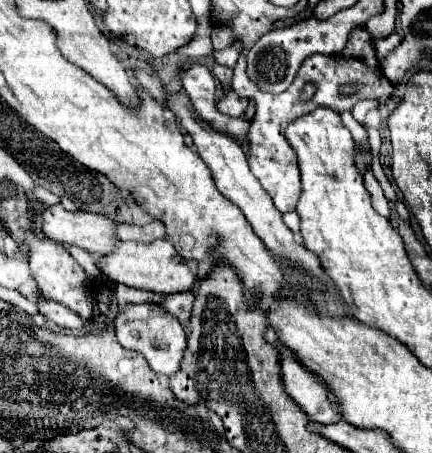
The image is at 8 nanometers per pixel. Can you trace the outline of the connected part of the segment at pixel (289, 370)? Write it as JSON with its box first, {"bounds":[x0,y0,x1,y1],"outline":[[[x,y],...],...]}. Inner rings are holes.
{"bounds":[280,346,340,424],"outline":[[[280,346],[280,378],[286,394],[302,408],[304,414],[308,414],[308,418],[312,418],[312,422],[324,424],[340,418],[340,412],[326,398],[326,386],[284,346]]]}

